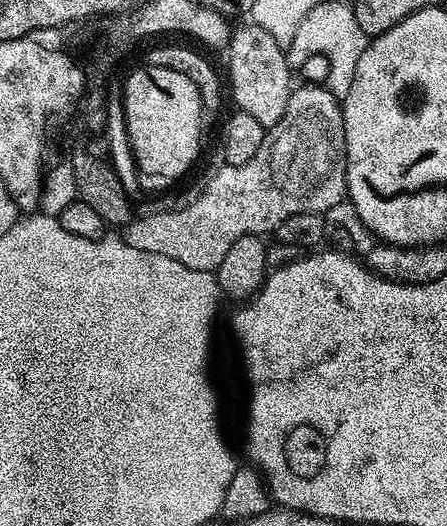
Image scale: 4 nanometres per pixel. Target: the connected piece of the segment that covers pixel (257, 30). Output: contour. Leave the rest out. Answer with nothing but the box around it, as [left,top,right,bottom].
[227,22,293,130]

